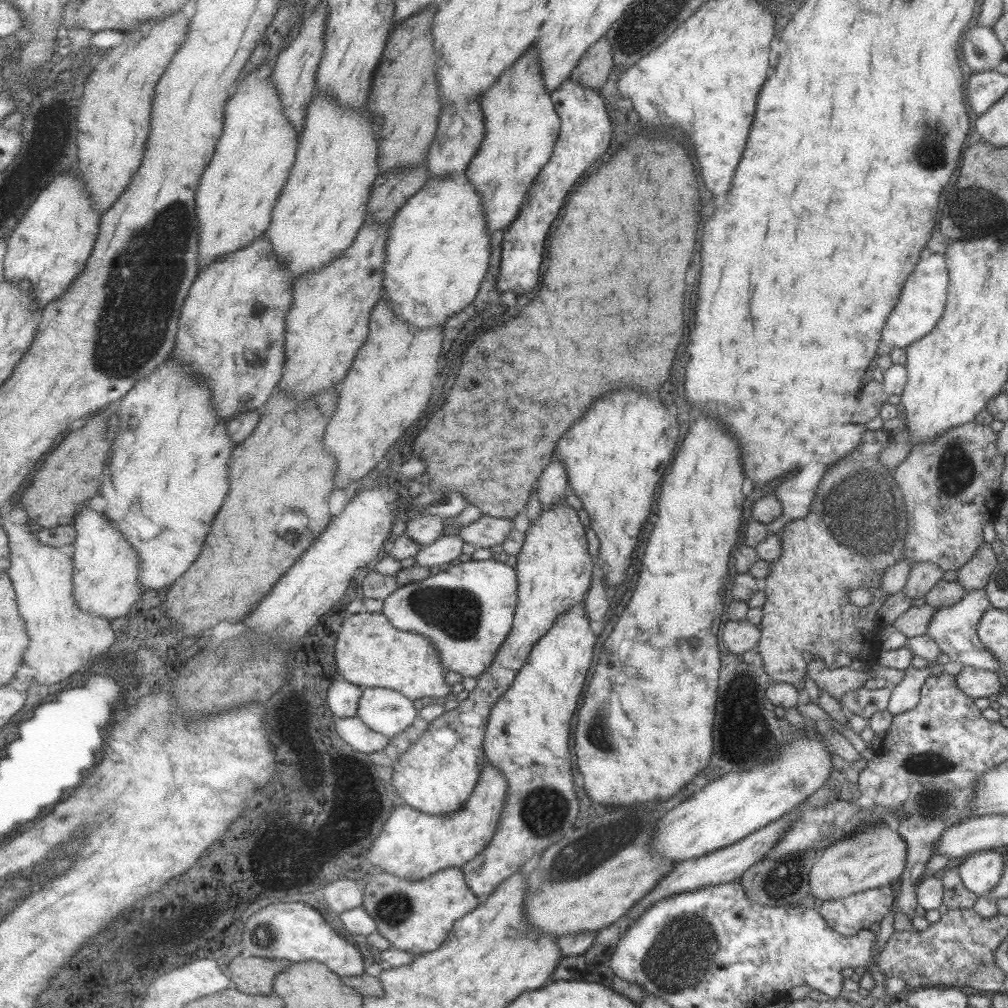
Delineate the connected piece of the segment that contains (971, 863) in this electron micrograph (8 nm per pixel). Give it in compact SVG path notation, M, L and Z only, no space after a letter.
M989 850L972 852L956 868L963 886L975 896L991 894L1004 871L1001 853Z

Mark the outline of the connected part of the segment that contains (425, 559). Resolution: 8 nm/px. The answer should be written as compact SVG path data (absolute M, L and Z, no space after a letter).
M443 535L429 546L422 549L415 556L415 564L430 569L434 566L450 567L450 563L463 554L464 540L460 535Z

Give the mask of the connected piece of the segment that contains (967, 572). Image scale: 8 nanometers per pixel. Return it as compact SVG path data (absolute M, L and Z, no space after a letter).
M981 542L968 562L957 570L957 584L966 592L984 589L998 559L1000 557L993 553L991 545Z

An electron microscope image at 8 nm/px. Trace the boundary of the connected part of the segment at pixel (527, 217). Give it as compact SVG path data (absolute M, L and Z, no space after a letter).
M567 79L559 90L552 92L553 100L557 107L557 112L562 118L562 131L560 139L557 141L552 159L544 166L539 176L530 188L527 204L520 210L517 220L505 229L503 254L500 273L497 275L497 288L499 292L515 292L519 296L525 296L533 292L539 282L541 282L541 264L545 258L545 242L549 236L549 230L553 222L559 218L561 208L565 206L565 200L569 192L573 192L575 184L583 178L583 174L603 156L603 152L609 148L611 142L611 124L603 106L603 98L599 94L593 94L594 90L583 89L578 82Z

